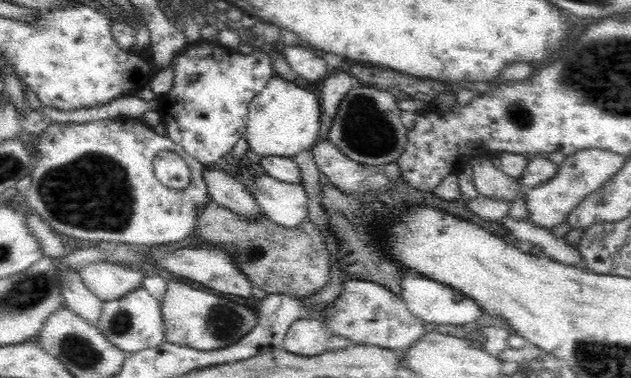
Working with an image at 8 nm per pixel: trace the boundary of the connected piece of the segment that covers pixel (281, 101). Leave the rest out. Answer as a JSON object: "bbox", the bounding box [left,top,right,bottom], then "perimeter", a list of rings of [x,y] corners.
{"bbox":[245,74,321,158],"perimeter":[[[274,74],[268,86],[249,104],[245,141],[249,150],[260,158],[265,156],[289,156],[311,148],[318,140],[321,126],[319,96],[311,90],[283,80]]]}

